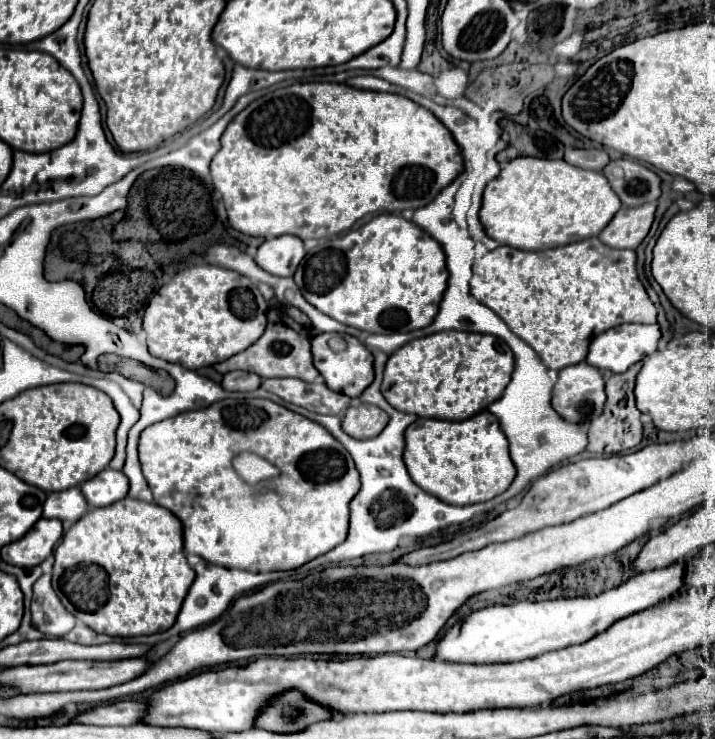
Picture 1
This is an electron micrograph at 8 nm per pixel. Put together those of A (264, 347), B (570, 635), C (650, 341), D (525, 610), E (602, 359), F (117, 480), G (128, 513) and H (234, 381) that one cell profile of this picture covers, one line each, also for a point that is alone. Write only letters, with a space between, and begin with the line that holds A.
A
B D
C E
F
G
H

